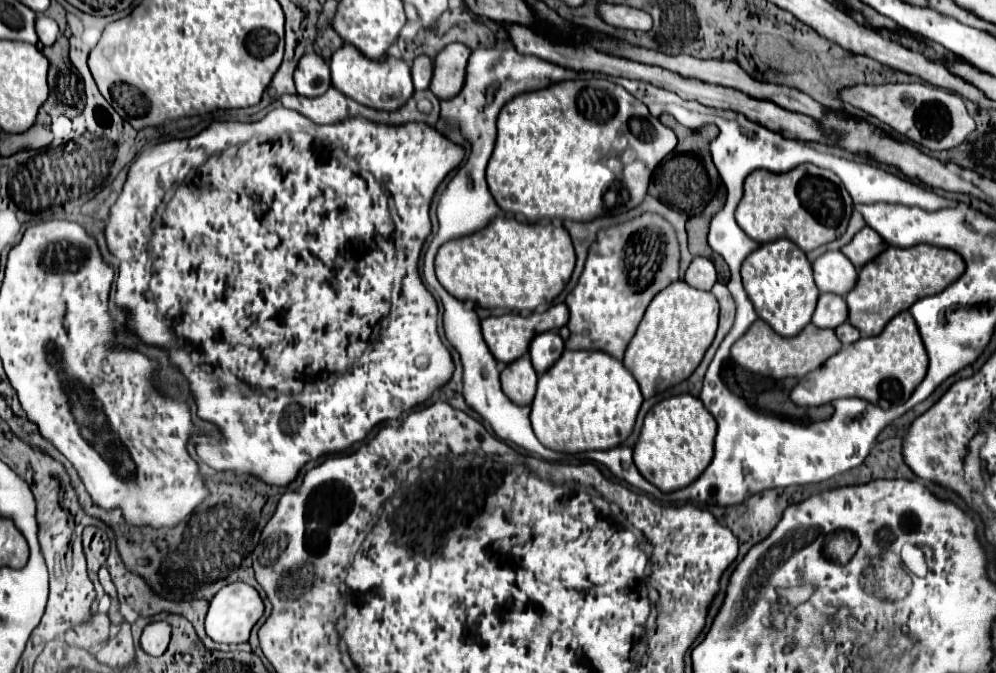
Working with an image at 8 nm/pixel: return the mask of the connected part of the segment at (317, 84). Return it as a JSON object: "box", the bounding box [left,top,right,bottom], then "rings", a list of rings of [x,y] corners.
{"box":[295,54,331,98],"rings":[[[305,54],[295,70],[295,86],[297,94],[303,94],[305,98],[315,98],[319,94],[325,94],[331,86],[327,62],[317,54]]]}

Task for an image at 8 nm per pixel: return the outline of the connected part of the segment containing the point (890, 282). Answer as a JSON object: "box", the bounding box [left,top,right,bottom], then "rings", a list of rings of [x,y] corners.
{"box":[845,244,965,336],"rings":[[[917,244],[909,250],[889,248],[877,260],[871,260],[859,272],[855,288],[845,296],[849,308],[849,322],[861,336],[877,336],[885,324],[899,312],[909,310],[917,300],[943,292],[965,272],[965,262],[955,250]]]}

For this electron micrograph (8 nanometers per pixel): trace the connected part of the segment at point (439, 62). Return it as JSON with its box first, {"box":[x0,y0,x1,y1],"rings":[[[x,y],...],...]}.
{"box":[429,44,471,100],"rings":[[[449,44],[437,54],[429,90],[439,100],[453,98],[455,94],[459,94],[465,82],[465,68],[469,56],[471,56],[471,48],[467,48],[465,44]]]}

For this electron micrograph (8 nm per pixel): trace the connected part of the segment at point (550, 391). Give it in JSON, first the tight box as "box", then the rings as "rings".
{"box":[531,350,643,452],"rings":[[[565,350],[563,356],[543,374],[539,374],[537,394],[531,404],[531,424],[539,442],[557,452],[587,452],[587,450],[607,450],[615,448],[627,440],[633,432],[637,412],[641,408],[643,396],[637,380],[625,370],[623,362],[601,350]]]}

